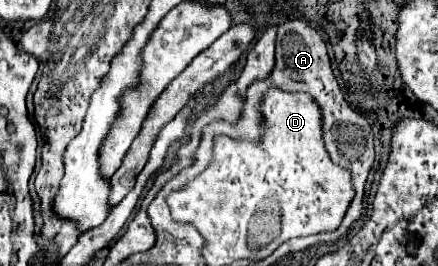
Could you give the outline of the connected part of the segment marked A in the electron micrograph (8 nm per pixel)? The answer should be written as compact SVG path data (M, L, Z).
M289 19L285 23L279 25L277 29L277 51L275 51L275 67L271 71L271 75L263 81L253 81L247 91L245 91L245 99L243 99L243 109L239 115L237 123L223 123L223 121L213 121L209 123L203 133L201 133L201 143L193 155L193 165L199 171L203 171L203 167L207 167L207 163L211 163L211 135L215 133L223 133L223 135L251 135L253 139L259 139L259 131L263 131L263 123L259 123L259 111L255 111L255 103L259 103L259 95L263 91L267 91L267 87L283 87L287 91L307 91L315 97L315 101L323 107L323 141L325 147L331 155L331 159L347 159L347 151L355 151L355 159L351 159L351 167L347 167L353 173L353 185L355 185L355 199L341 223L341 227L333 233L323 233L319 235L319 239L315 239L315 243L325 241L325 243L333 243L337 241L349 227L353 221L357 221L361 217L361 201L363 201L363 187L367 181L367 175L373 167L375 161L375 149L373 149L373 131L369 121L357 113L349 101L343 97L343 91L339 89L339 83L333 75L333 67L331 67L331 59L327 53L327 43L325 39L319 35L317 29L313 29L307 21L303 19Z

